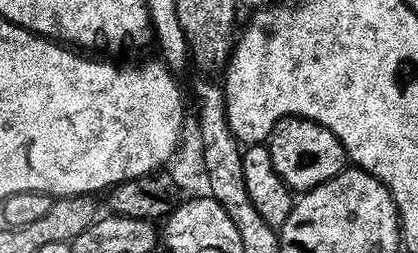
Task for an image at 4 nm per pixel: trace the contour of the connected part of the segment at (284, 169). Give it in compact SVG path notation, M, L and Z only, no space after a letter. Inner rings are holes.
M302 116L280 120L267 141L267 151L273 160L273 169L297 194L307 193L321 184L331 182L347 168L345 147L337 135L313 120L304 120Z

